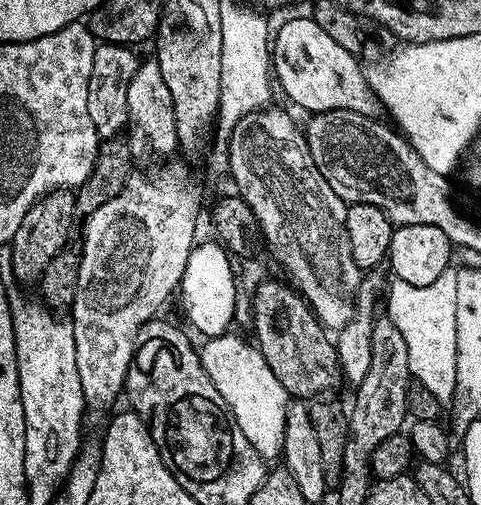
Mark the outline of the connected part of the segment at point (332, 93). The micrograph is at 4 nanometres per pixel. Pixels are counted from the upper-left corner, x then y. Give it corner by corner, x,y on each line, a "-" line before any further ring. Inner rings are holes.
312,16
306,18
288,18
280,27
275,27
274,37
271,39
271,69
274,71
275,81
280,81
284,94
296,106
309,110
312,116
318,114
331,114
338,110
349,110
355,114
363,114
365,118
372,120
381,113
382,107
376,99
376,94
370,88
365,71
360,70
361,59
342,48
329,35
318,26

